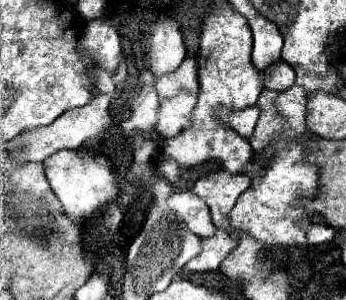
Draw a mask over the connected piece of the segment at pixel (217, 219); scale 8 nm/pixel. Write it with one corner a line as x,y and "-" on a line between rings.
218,169
214,173
206,173
206,175
198,177
198,181
194,183
194,193
198,197
202,197
206,201
206,205
210,207
214,225
220,227
220,229
228,229
230,227
228,225
228,213
230,213
228,211
228,197
240,197
248,187
250,187
250,177
248,175
234,175
226,169

